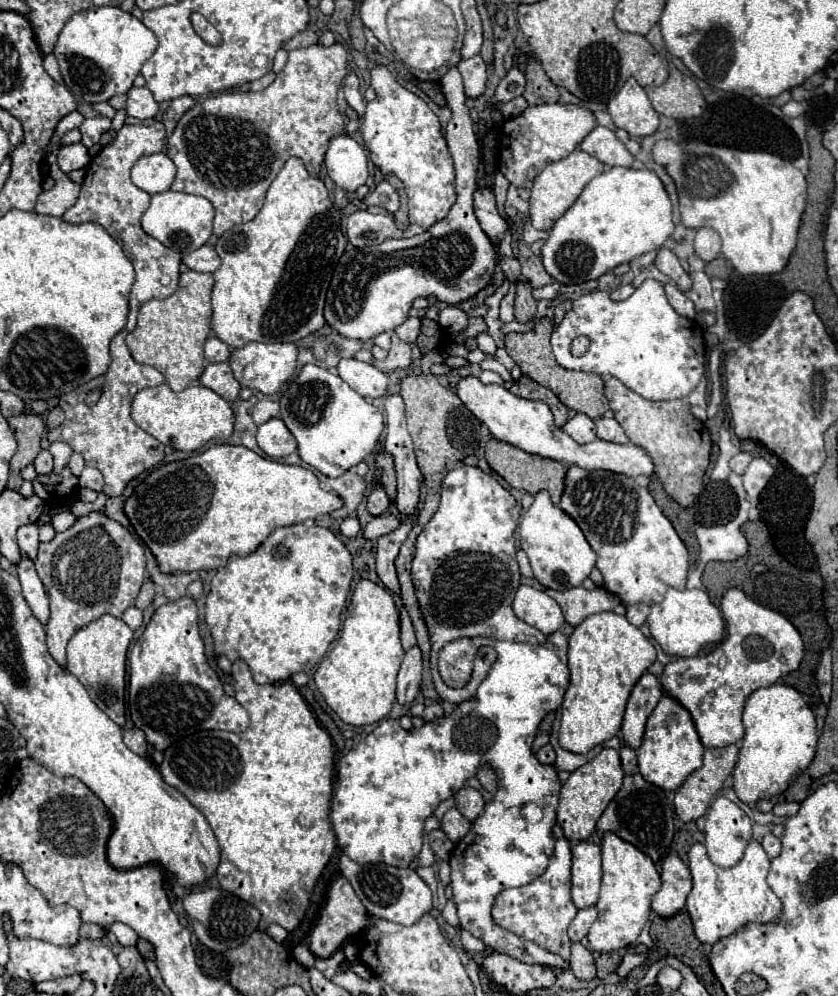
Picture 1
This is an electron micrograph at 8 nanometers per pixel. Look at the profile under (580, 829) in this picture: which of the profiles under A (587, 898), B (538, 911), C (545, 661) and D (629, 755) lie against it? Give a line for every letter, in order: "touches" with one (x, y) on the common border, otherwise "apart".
A: touches (579, 841)
B: touches (567, 839)
C: touches (558, 803)
D: touches (620, 763)

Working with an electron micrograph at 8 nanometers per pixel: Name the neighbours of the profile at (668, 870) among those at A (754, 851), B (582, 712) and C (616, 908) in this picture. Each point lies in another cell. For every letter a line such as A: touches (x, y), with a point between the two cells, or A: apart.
A: touches (691, 886)
B: apart
C: touches (655, 894)

